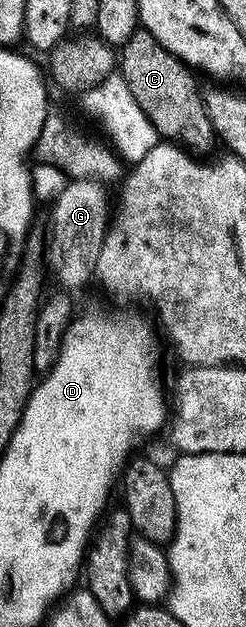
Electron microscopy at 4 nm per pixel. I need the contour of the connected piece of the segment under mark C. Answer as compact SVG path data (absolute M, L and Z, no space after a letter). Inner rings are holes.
M138 28L137 32L131 35L131 39L127 39L127 43L120 46L119 72L142 109L143 115L151 121L161 139L174 142L197 155L208 154L205 152L212 147L213 141L215 142L213 124L207 115L202 86L197 86L190 66L175 55L171 55L171 51L164 49L146 29Z

